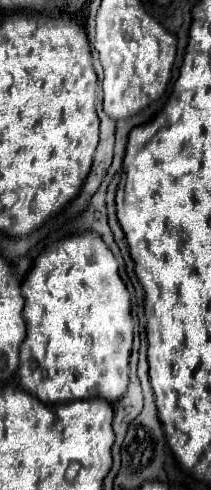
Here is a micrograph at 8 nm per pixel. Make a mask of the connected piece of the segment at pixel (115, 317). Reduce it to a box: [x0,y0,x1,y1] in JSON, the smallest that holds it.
[19,232,133,404]

